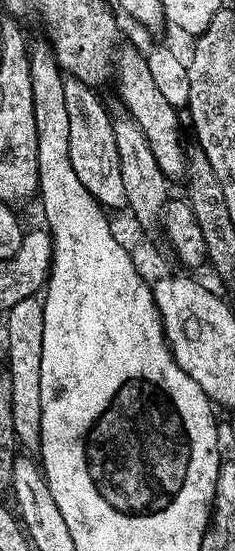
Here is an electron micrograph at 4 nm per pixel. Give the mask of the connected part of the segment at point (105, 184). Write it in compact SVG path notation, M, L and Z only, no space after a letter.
M64 76L65 107L69 111L69 159L77 179L93 195L104 210L127 209L125 182L121 179L121 164L118 159L117 143L114 139L112 114L107 114L103 101L90 85L81 83L81 79Z

